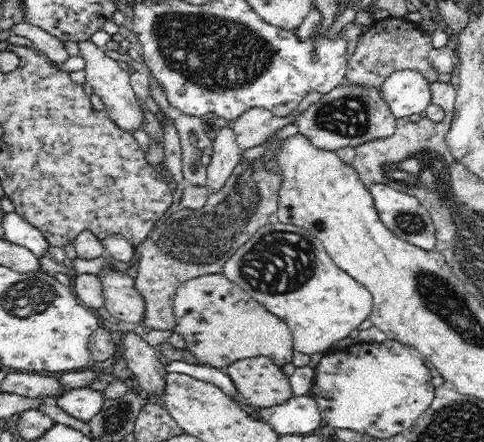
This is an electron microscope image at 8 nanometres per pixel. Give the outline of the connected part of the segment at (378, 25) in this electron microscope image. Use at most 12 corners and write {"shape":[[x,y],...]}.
{"shape":[[406,18],[376,20],[349,56],[350,85],[414,70],[434,84],[431,37]]}

